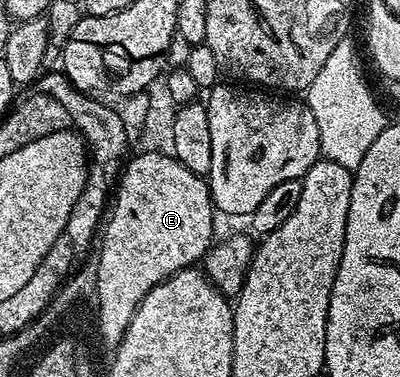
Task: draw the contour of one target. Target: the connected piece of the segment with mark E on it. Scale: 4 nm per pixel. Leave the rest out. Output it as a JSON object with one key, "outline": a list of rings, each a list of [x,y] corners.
{"outline":[[[140,152],[135,156],[128,158],[118,179],[114,201],[98,242],[101,259],[96,264],[99,297],[97,312],[100,316],[94,321],[94,326],[102,328],[102,342],[108,348],[120,345],[122,336],[126,336],[126,328],[130,328],[130,320],[134,320],[134,312],[155,286],[180,270],[195,267],[214,245],[212,229],[216,226],[217,215],[214,213],[212,193],[207,181],[201,175],[190,172],[190,168],[186,168],[171,153]]]}

